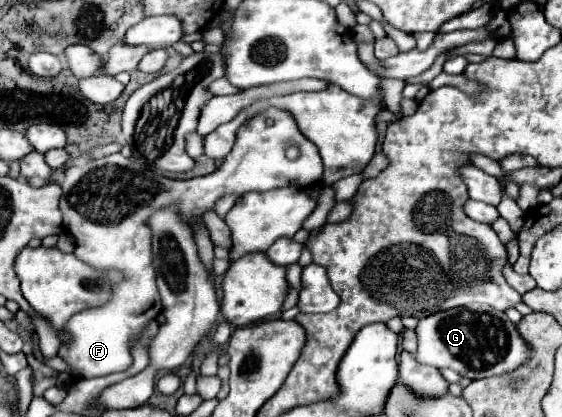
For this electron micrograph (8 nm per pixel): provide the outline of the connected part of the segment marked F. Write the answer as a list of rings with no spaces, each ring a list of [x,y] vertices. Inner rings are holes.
[[[267,108],[265,112],[257,114],[253,120],[247,120],[237,130],[237,140],[233,144],[233,150],[229,152],[229,156],[225,156],[223,164],[215,172],[211,172],[203,178],[199,176],[199,178],[191,178],[191,180],[171,180],[171,178],[165,178],[165,176],[153,172],[151,168],[145,168],[143,164],[139,164],[131,158],[125,158],[123,154],[109,154],[109,156],[91,160],[83,166],[69,166],[65,170],[65,180],[61,184],[63,196],[61,196],[59,208],[63,212],[63,228],[67,232],[71,232],[71,236],[75,238],[75,256],[95,268],[103,268],[103,270],[117,268],[127,276],[121,284],[117,284],[113,298],[105,306],[83,310],[69,320],[67,332],[71,334],[71,344],[67,348],[59,348],[59,356],[71,366],[73,380],[105,376],[111,372],[127,370],[133,364],[133,358],[131,358],[133,340],[137,340],[147,330],[149,322],[161,314],[161,296],[159,296],[156,282],[157,271],[151,264],[153,230],[147,224],[149,216],[155,210],[161,210],[167,206],[177,206],[181,212],[181,218],[185,222],[189,222],[189,228],[193,228],[193,224],[203,224],[205,212],[215,210],[217,200],[221,200],[223,196],[243,194],[249,190],[273,190],[273,188],[281,188],[287,184],[311,188],[321,182],[321,174],[323,174],[323,164],[321,164],[317,146],[301,134],[293,116],[289,116],[289,112],[279,110],[279,108]],[[285,142],[293,142],[299,146],[301,154],[297,160],[285,158]]]

